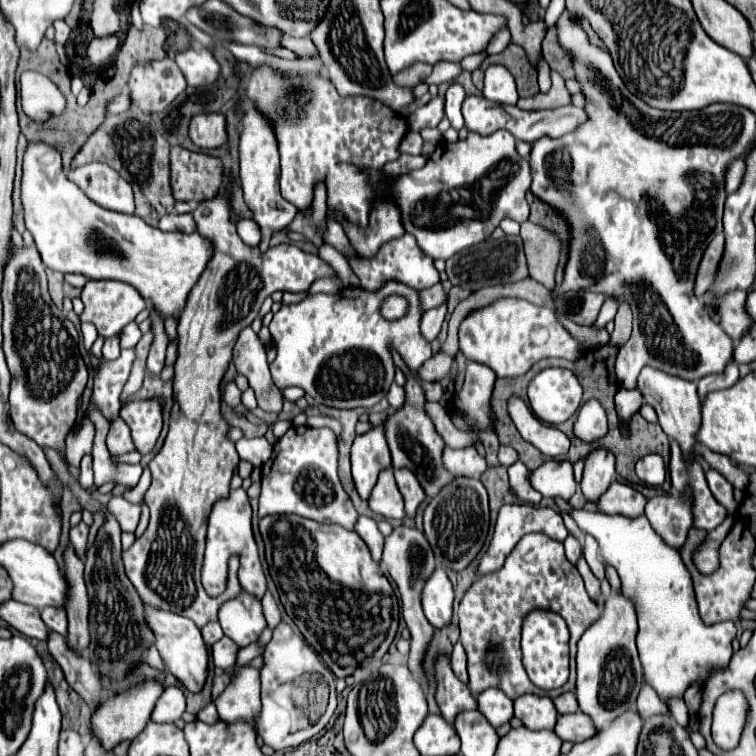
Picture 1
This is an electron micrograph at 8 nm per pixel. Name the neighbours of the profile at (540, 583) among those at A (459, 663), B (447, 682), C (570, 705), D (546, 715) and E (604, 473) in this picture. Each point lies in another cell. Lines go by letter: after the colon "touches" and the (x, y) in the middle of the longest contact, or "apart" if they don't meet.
A: touches (466, 660)
B: touches (470, 690)
C: touches (562, 692)
D: touches (534, 693)
E: apart

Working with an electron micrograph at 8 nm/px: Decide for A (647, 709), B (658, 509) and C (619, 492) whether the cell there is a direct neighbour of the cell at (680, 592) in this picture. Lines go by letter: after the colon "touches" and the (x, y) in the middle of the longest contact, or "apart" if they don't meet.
A: touches (654, 690)
B: touches (659, 535)
C: touches (617, 513)

